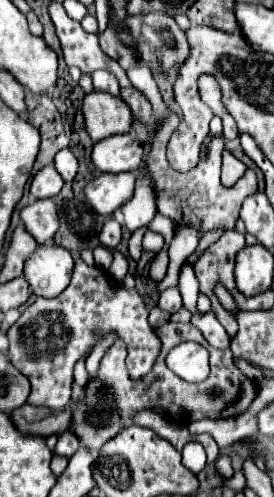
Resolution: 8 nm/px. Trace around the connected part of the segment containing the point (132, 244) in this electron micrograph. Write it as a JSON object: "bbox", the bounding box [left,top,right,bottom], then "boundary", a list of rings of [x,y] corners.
{"bbox":[129,226,147,260],"boundary":[[[147,226],[135,230],[135,232],[131,234],[131,238],[129,238],[129,256],[131,256],[133,260],[139,260],[139,258],[141,258],[141,238],[143,238],[145,232],[147,232]]]}

